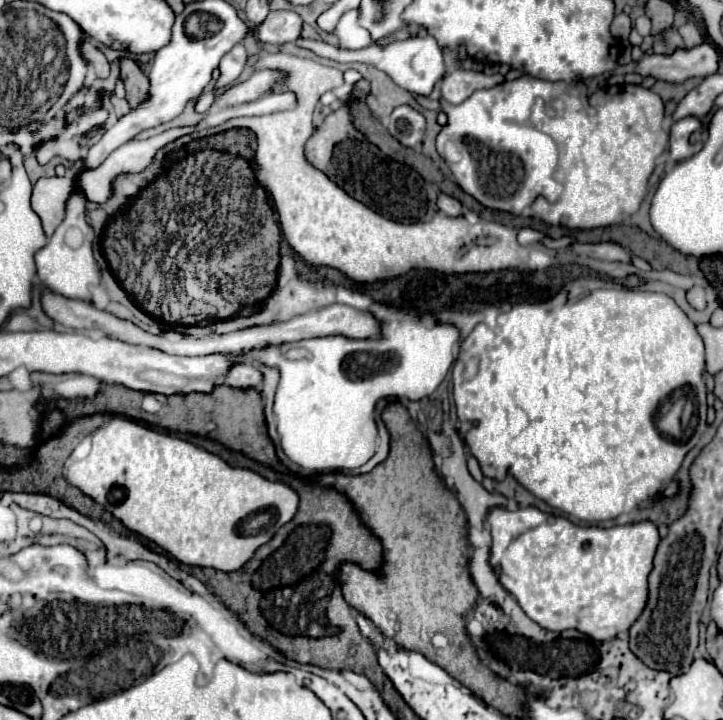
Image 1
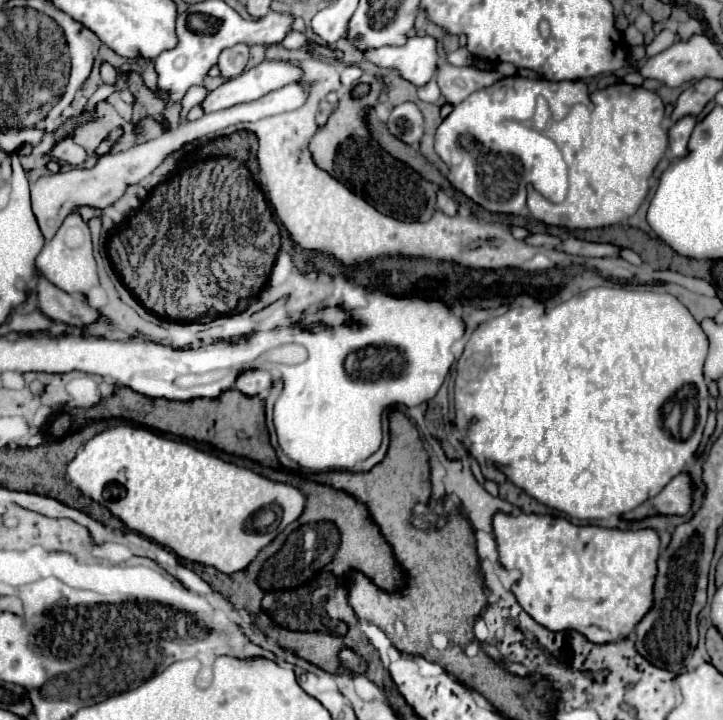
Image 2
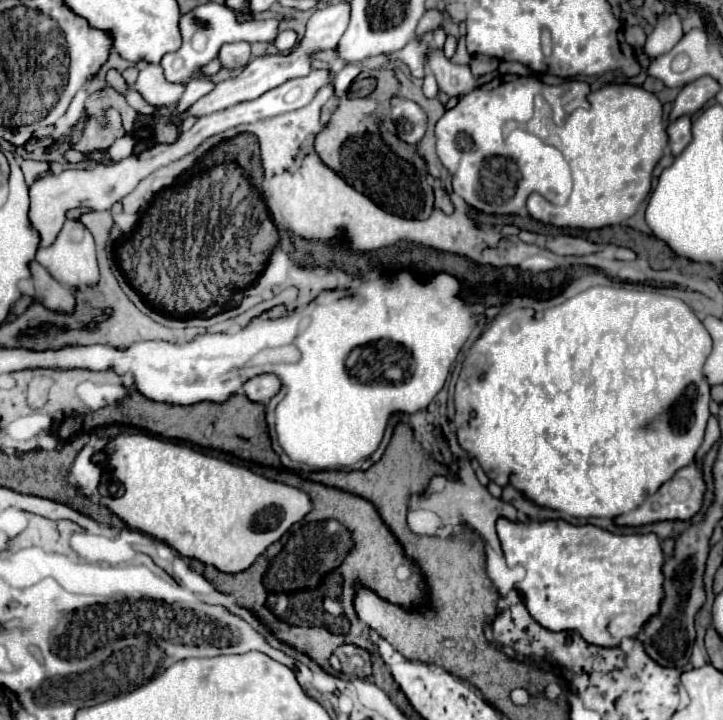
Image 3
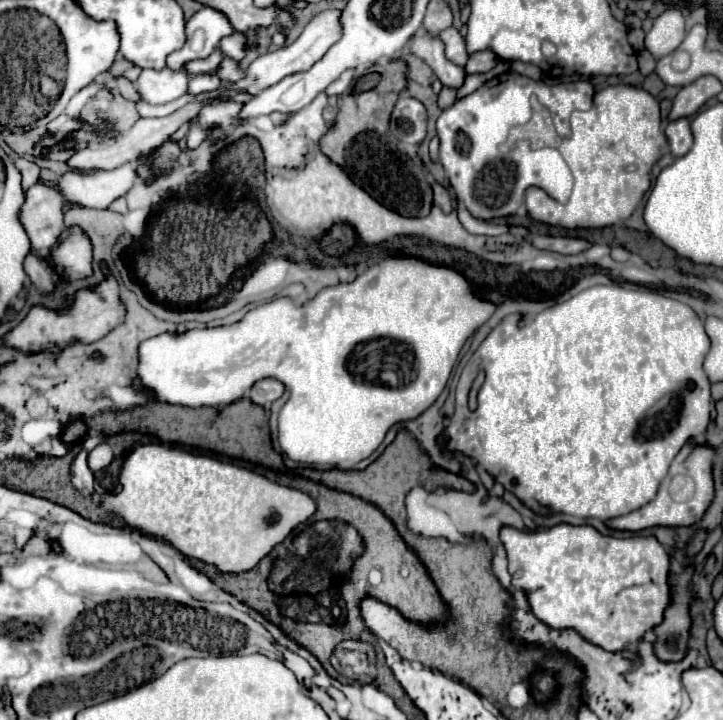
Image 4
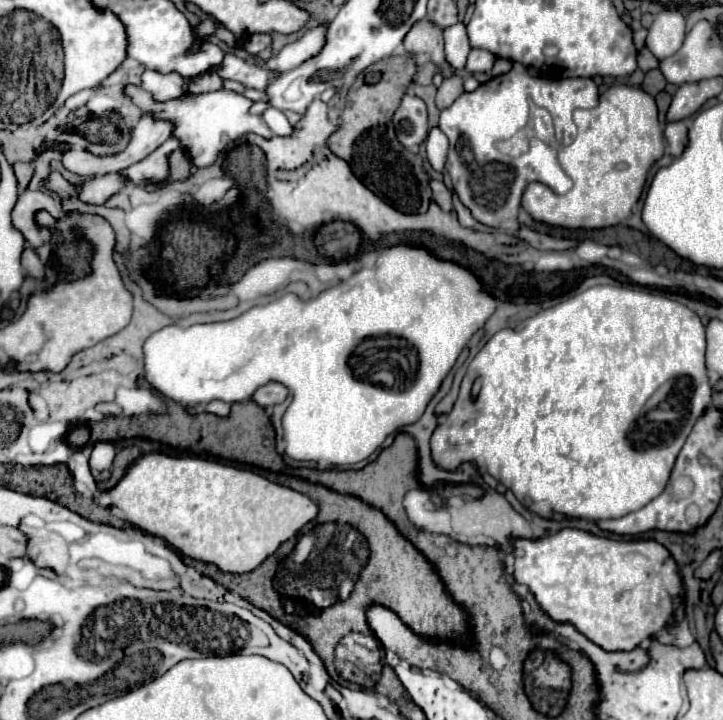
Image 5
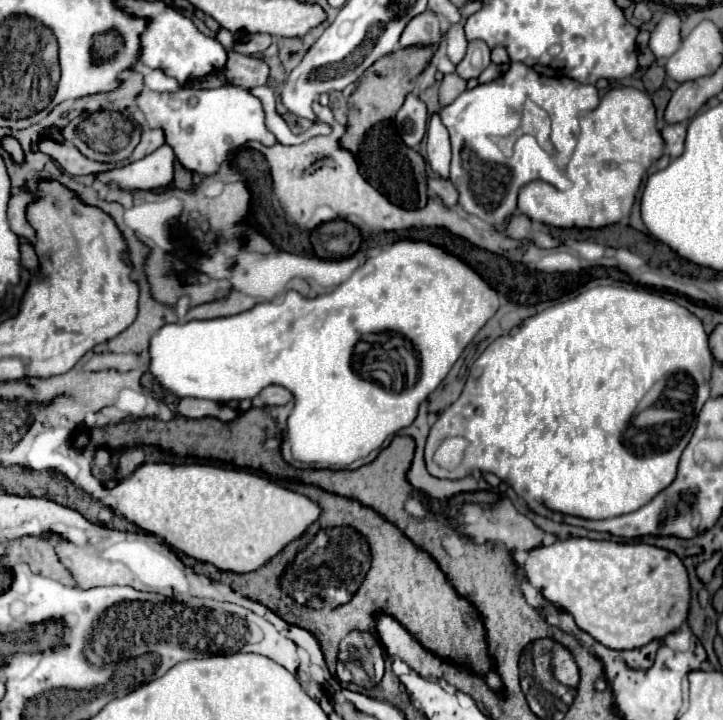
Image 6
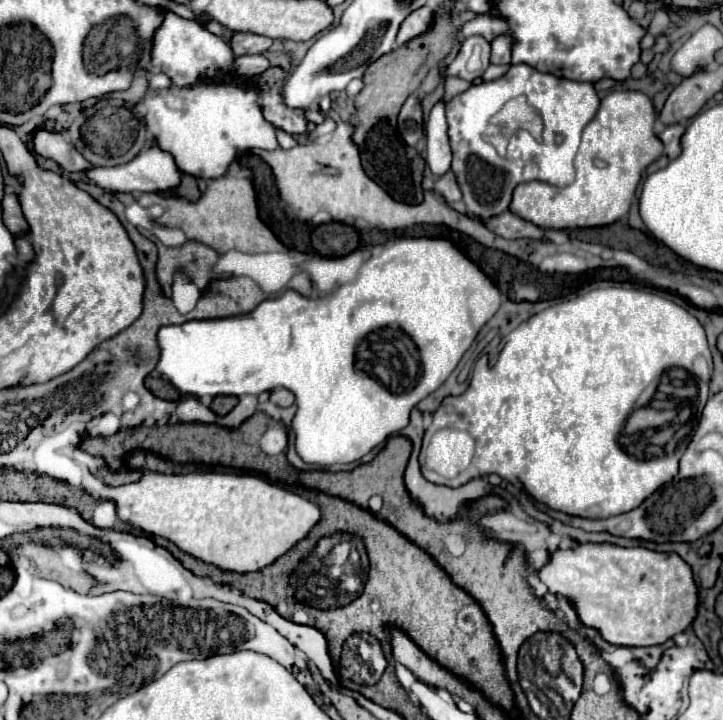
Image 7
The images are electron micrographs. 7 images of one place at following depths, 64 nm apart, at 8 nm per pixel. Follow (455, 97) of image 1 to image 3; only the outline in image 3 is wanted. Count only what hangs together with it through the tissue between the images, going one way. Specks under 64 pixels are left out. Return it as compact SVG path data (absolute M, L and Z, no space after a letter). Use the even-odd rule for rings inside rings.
M428 50L426 54L426 64L434 72L438 80L438 88L446 92L448 96L458 96L458 94L468 94L470 90L482 86L484 82L490 82L498 72L486 74L486 76L472 76L468 66L458 66L450 62L442 50Z

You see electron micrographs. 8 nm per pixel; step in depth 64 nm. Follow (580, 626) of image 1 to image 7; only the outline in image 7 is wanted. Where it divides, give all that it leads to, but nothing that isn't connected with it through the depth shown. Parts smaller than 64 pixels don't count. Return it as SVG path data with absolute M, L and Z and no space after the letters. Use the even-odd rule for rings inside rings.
M578 544L576 550L556 550L552 560L540 568L538 578L554 594L568 596L582 624L598 628L602 638L614 646L656 646L688 630L698 614L698 586L692 568L678 556L646 548L622 548L616 544Z

